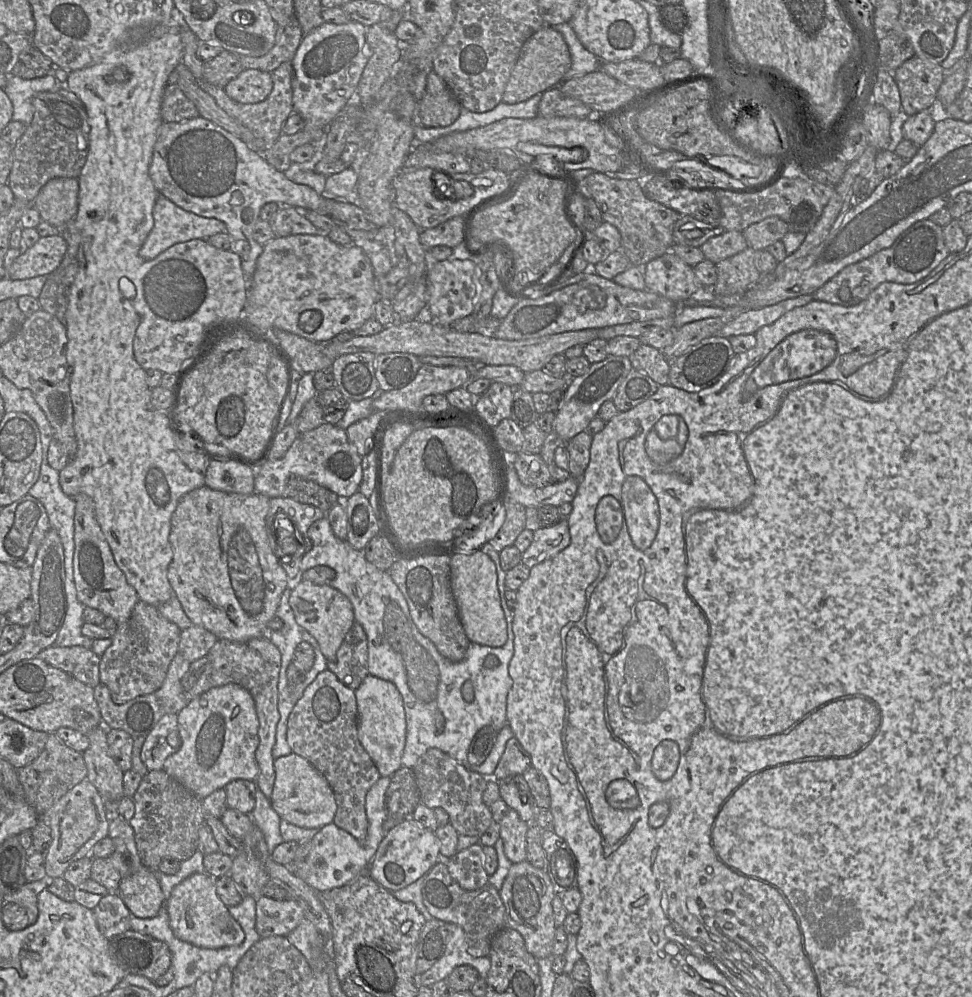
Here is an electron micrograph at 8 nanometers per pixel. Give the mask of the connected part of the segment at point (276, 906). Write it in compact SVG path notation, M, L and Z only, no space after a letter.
M261 895L256 899L256 929L260 937L287 937L303 920L305 913L292 898L276 900Z

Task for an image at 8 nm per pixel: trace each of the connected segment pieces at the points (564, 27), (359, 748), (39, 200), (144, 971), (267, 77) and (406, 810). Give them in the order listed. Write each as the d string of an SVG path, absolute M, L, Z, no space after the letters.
M568 22L551 27L562 34L571 55L571 66L562 82L599 69L601 61L581 44Z
M329 669L319 673L289 716L287 741L292 752L307 759L332 788L337 803L335 825L365 845L369 833L366 796L381 775L358 737L355 691L345 686Z
M53 178L40 189L33 206L43 221L61 227L78 212L79 188L78 178Z
M128 930L108 940L112 958L126 975L141 975L155 981L171 966L167 944L150 935Z
M258 69L244 70L224 87L231 99L243 104L264 101L272 89L272 74Z
M402 766L392 775L386 791L386 819L383 824L385 835L398 824L412 817L420 802L414 770Z

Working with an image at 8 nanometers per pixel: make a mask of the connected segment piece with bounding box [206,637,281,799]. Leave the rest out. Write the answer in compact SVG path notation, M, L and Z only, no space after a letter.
M252 638L247 642L235 642L219 639L206 655L212 666L211 687L219 687L229 683L246 689L254 699L259 720L259 744L255 752L259 767L256 785L270 799L274 788L275 770L272 749L276 742L276 730L280 720L278 711L278 682L281 669L281 653L267 638Z

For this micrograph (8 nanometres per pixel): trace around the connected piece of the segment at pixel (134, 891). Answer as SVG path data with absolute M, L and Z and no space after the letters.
M143 865L137 872L121 878L119 882L117 893L131 914L138 918L155 917L164 902L156 870Z

